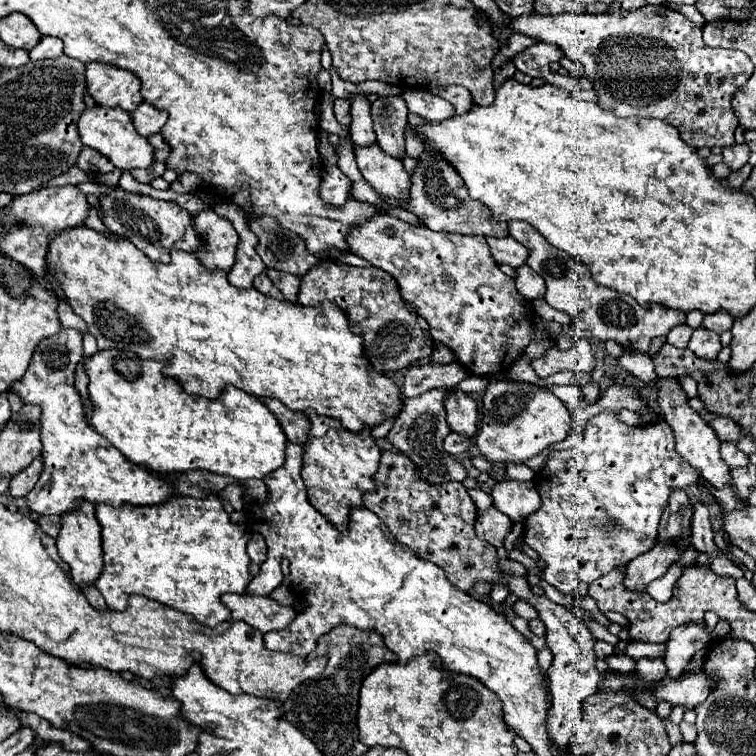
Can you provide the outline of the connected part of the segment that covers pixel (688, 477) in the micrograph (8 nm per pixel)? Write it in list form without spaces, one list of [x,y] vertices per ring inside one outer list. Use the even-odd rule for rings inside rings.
[[[616,411],[594,415],[588,421],[584,439],[572,449],[552,453],[546,467],[538,471],[534,479],[542,497],[542,507],[524,521],[522,539],[546,561],[544,579],[570,597],[586,595],[592,581],[646,553],[656,543],[658,521],[664,505],[668,505],[668,493],[672,493],[672,489],[686,491],[698,481],[696,469],[676,453],[672,429],[664,419],[648,427],[628,427],[620,421]]]

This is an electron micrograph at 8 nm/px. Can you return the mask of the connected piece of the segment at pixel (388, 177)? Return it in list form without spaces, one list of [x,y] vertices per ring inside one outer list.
[[[376,143],[368,147],[354,145],[354,155],[362,177],[376,189],[376,193],[408,201],[410,175],[404,171],[402,161],[384,153]]]

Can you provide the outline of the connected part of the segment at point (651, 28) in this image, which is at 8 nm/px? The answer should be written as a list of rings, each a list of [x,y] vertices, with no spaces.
[[[644,5],[640,9],[634,9],[634,11],[614,11],[614,13],[580,13],[580,15],[570,15],[570,13],[562,13],[562,15],[538,15],[538,13],[532,13],[528,17],[518,17],[516,21],[510,19],[510,25],[516,33],[524,33],[524,35],[530,35],[530,37],[536,37],[538,41],[546,41],[546,43],[552,43],[552,45],[558,45],[570,59],[578,61],[584,65],[586,69],[586,75],[588,79],[594,83],[594,89],[598,91],[600,95],[600,101],[598,105],[602,109],[608,109],[612,111],[614,115],[618,117],[648,117],[648,119],[664,119],[668,121],[670,125],[674,125],[680,133],[680,139],[684,143],[688,143],[690,147],[694,149],[700,149],[700,147],[714,147],[714,145],[720,145],[720,147],[728,147],[734,143],[734,131],[738,127],[738,121],[736,121],[736,115],[734,115],[734,109],[730,105],[732,101],[732,95],[742,87],[746,85],[746,81],[750,79],[752,75],[752,61],[748,61],[748,57],[740,51],[730,51],[730,49],[712,49],[708,45],[704,45],[702,41],[702,27],[694,25],[688,17],[684,17],[682,13],[678,11],[672,11],[670,7],[666,5]]]

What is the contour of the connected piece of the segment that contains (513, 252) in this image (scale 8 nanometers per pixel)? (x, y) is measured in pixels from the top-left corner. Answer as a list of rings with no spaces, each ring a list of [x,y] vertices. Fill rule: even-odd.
[[[486,237],[488,245],[490,245],[490,253],[494,257],[496,263],[506,263],[514,269],[518,269],[520,265],[526,263],[528,259],[528,249],[524,249],[524,245],[520,245],[514,237]]]

